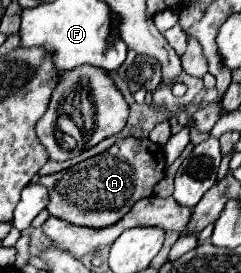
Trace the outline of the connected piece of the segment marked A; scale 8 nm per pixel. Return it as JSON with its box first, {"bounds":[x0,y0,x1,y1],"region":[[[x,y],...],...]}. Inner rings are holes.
{"bounds":[40,138,158,228],"region":[[[122,138],[94,160],[84,160],[66,172],[40,176],[40,184],[48,188],[50,202],[46,210],[70,224],[86,228],[106,228],[116,224],[138,200],[152,196],[152,188],[158,182],[156,158],[150,150],[148,138]],[[66,182],[70,182],[66,186]]]}

